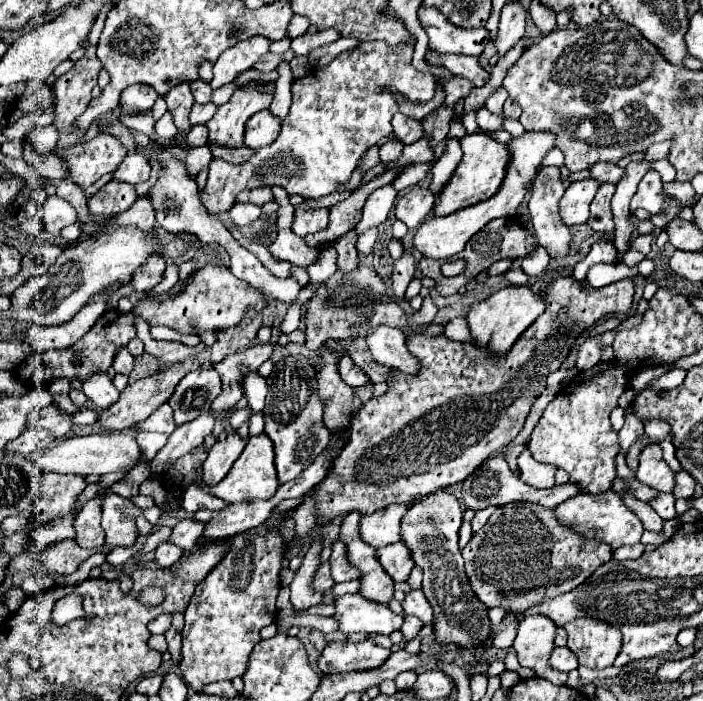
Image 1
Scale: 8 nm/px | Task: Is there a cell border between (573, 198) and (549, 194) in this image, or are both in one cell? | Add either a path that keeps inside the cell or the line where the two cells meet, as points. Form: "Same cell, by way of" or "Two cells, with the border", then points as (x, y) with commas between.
Two cells, with the border (565, 189), (564, 196), (560, 199), (559, 202), (559, 214), (561, 220), (564, 222), (564, 225), (573, 230)

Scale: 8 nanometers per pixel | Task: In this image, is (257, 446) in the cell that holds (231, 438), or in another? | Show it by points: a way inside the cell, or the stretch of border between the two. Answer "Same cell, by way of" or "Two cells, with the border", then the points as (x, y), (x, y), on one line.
Two cells, with the border (205, 488), (215, 488), (216, 485), (219, 485), (226, 478), (232, 465), (242, 454), (246, 442)

